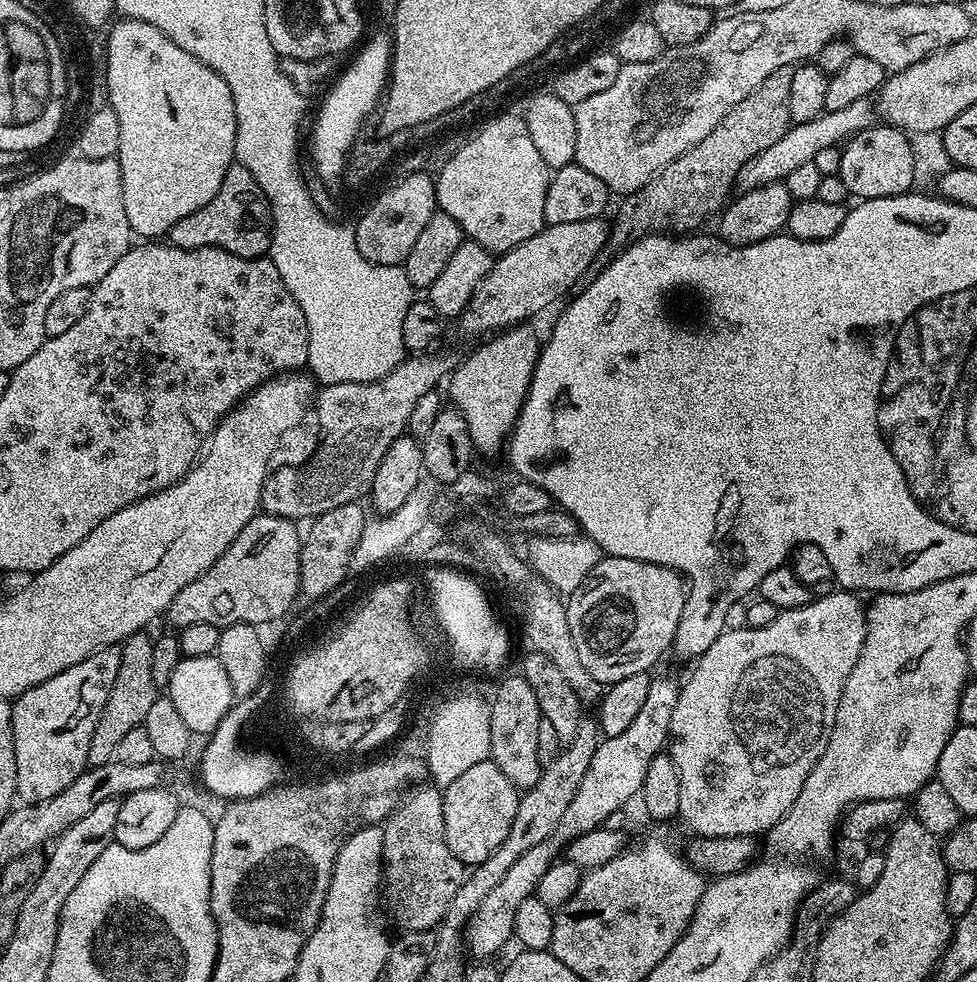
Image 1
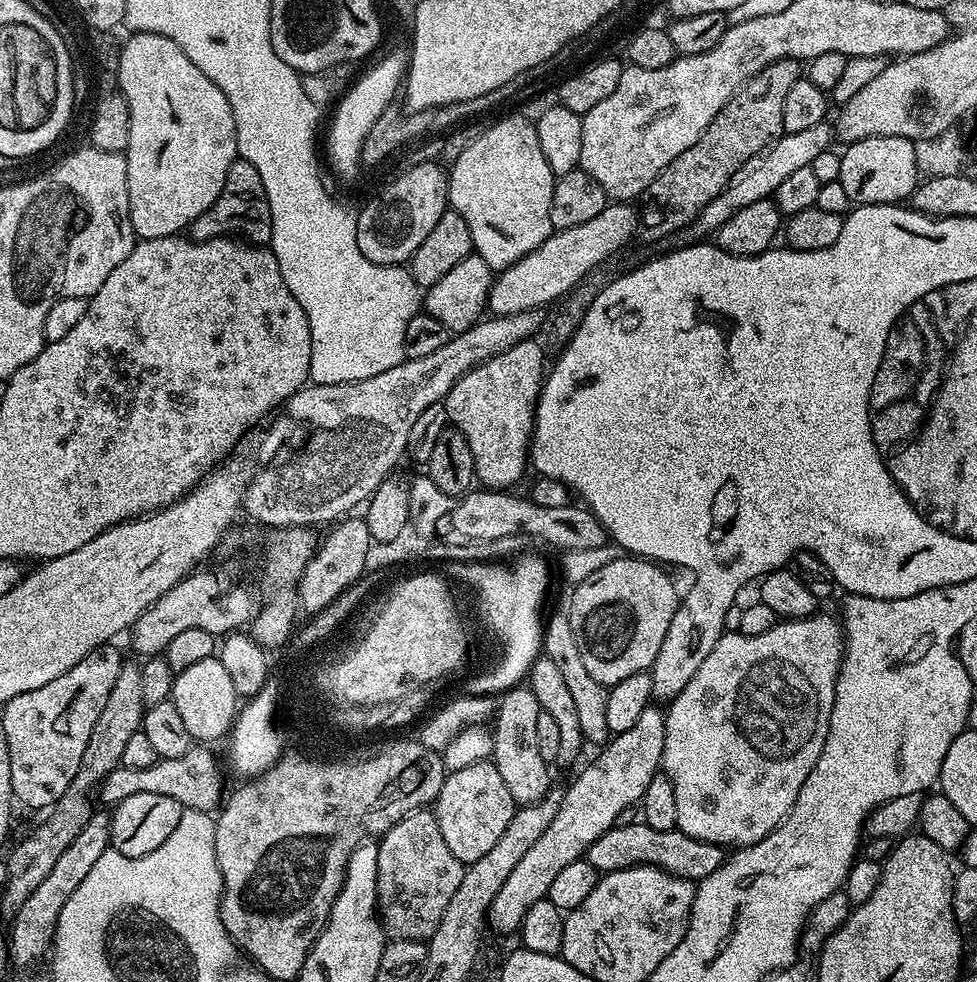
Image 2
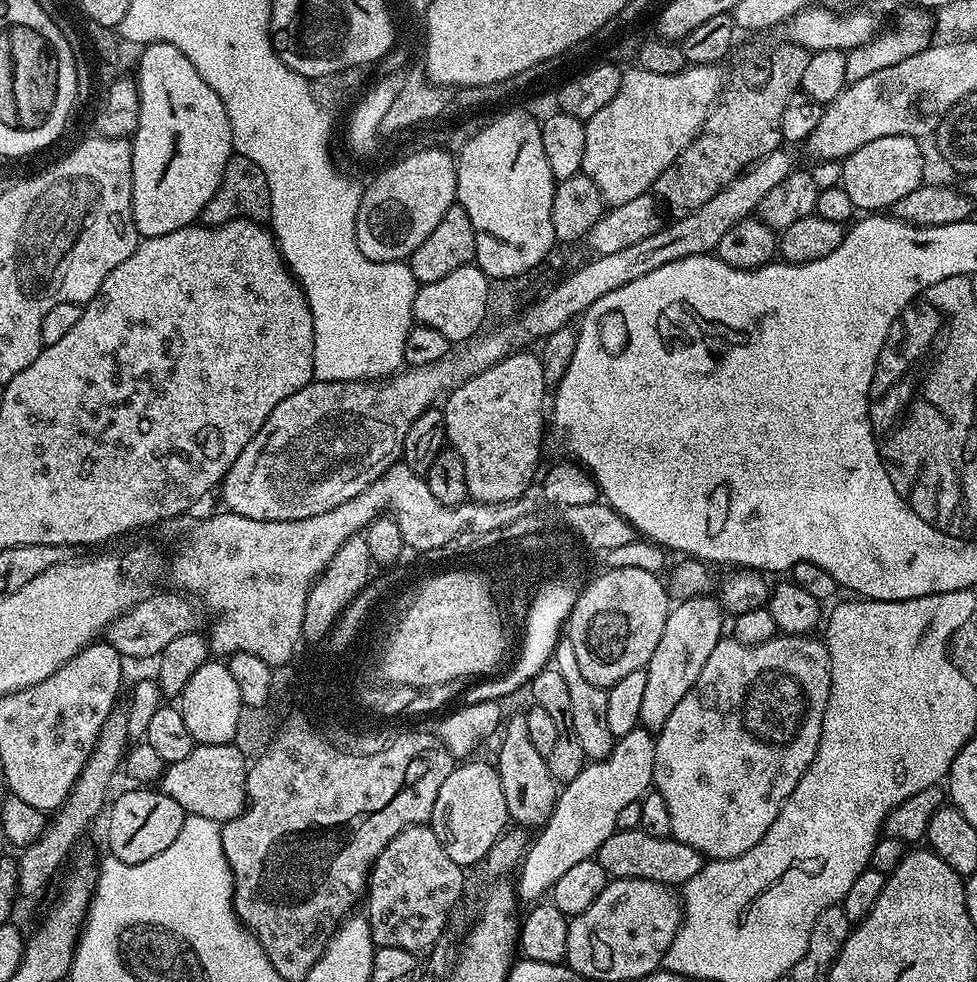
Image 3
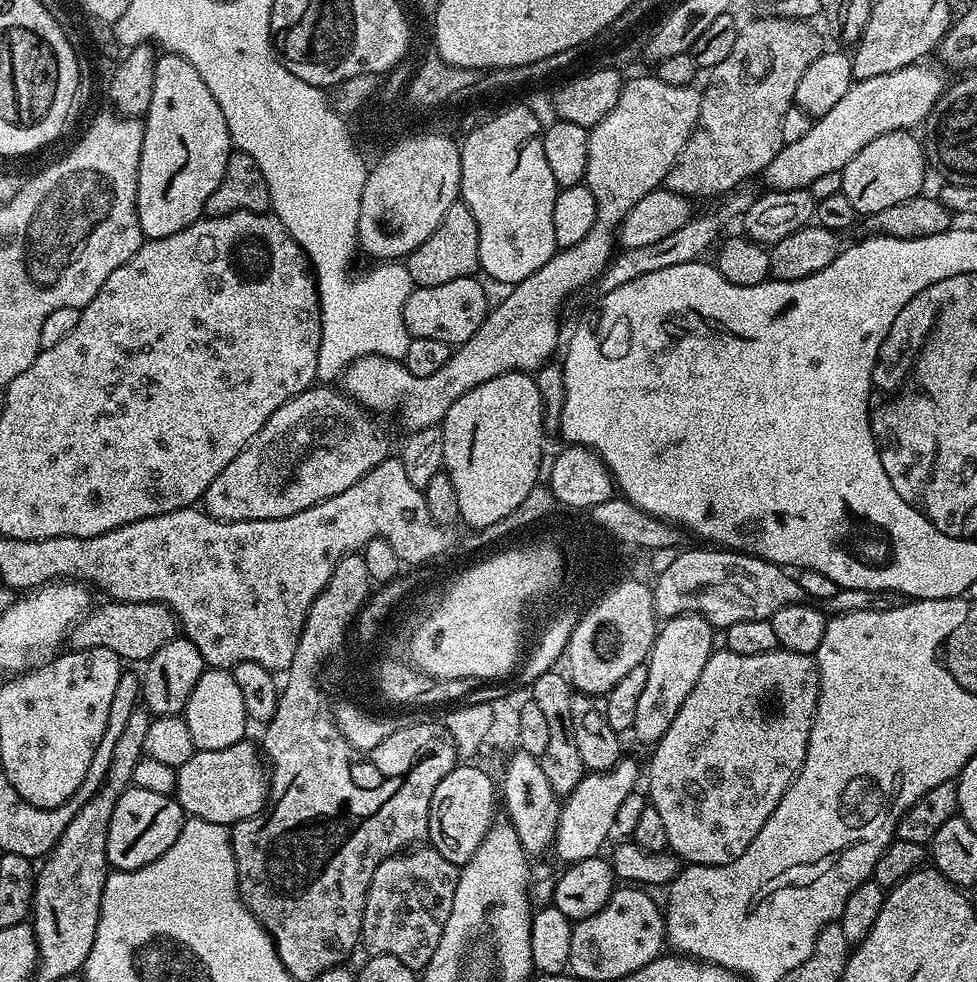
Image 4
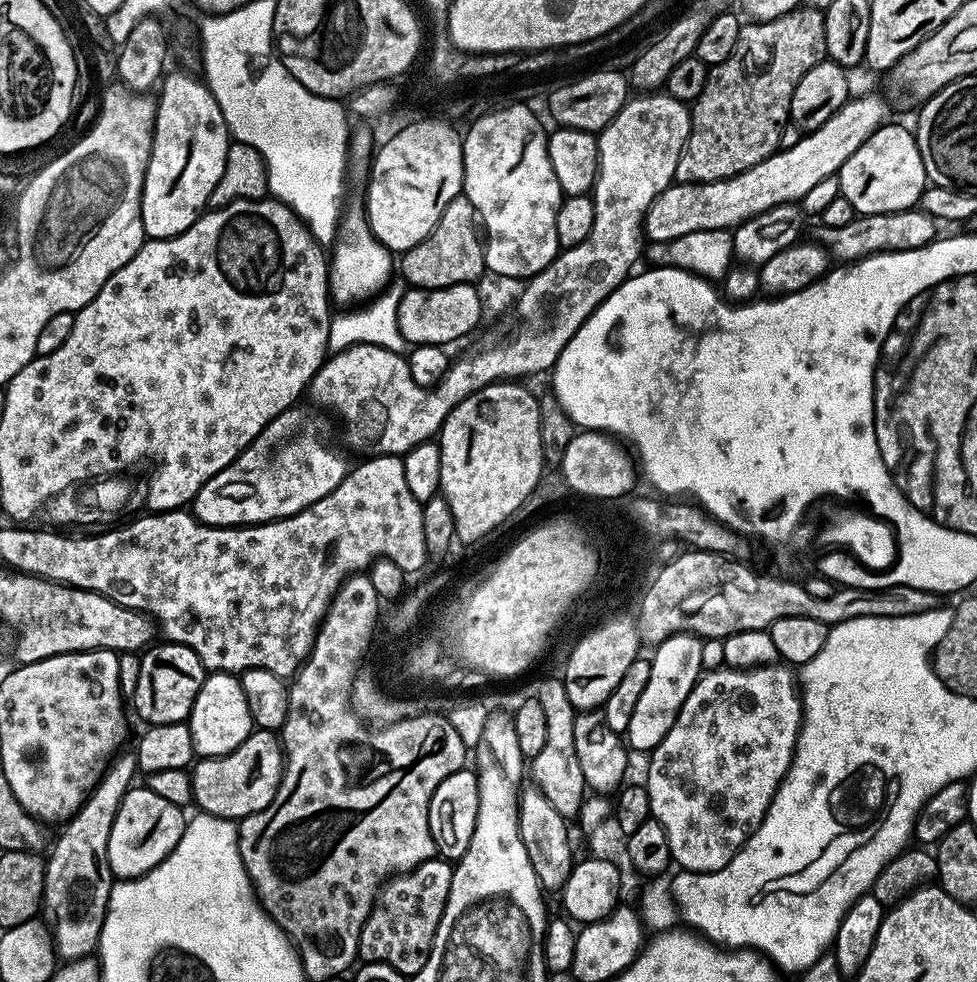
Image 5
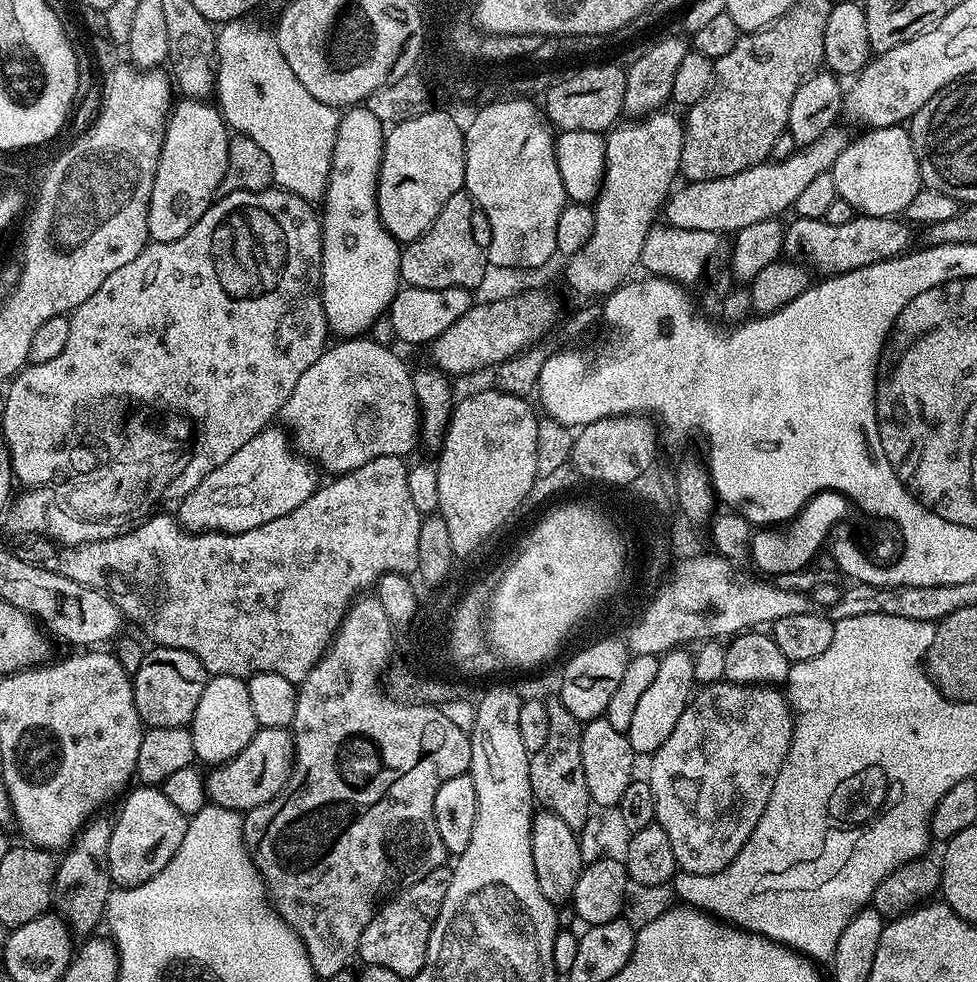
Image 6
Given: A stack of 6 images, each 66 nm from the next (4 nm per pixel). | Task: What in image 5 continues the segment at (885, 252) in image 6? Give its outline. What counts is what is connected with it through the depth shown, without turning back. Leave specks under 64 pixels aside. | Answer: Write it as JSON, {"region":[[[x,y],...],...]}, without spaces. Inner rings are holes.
{"region":[[[917,206],[886,214],[870,214],[869,216],[857,214],[847,226],[817,227],[815,239],[825,248],[833,261],[851,262],[873,256],[879,252],[921,248],[931,240],[937,239],[936,228],[938,228],[937,220]]]}

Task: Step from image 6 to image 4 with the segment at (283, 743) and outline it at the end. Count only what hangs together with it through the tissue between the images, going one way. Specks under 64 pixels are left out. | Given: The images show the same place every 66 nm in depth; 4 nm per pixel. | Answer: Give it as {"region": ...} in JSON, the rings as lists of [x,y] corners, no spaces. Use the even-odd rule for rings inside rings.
{"region":[[[245,738],[234,746],[226,746],[226,750],[197,750],[180,768],[176,769],[176,801],[184,807],[189,817],[215,824],[231,826],[258,814],[264,809],[264,802],[268,798],[270,772],[266,767],[265,757],[261,749],[256,748]]]}

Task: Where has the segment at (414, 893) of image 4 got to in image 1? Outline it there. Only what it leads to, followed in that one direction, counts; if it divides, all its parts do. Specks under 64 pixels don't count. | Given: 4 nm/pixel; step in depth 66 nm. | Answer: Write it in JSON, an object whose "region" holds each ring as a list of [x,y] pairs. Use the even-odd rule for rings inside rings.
{"region":[[[426,784],[410,792],[383,825],[382,896],[387,911],[390,916],[392,911],[403,931],[428,932],[435,929],[450,906],[450,898],[458,894],[464,881],[466,865],[450,854],[444,822],[443,793]]]}

